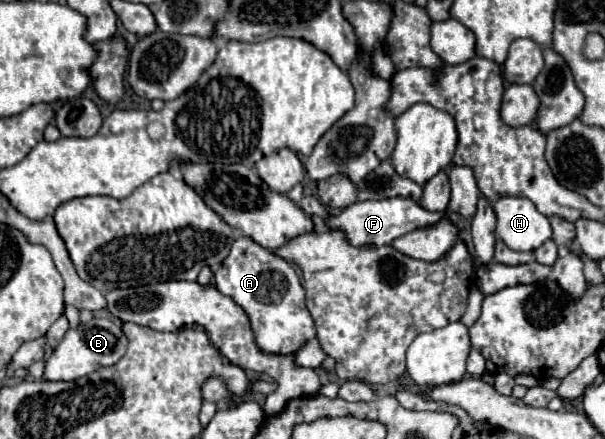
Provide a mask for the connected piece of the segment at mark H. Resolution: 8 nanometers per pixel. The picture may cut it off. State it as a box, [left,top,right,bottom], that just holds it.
[493,197,551,251]

